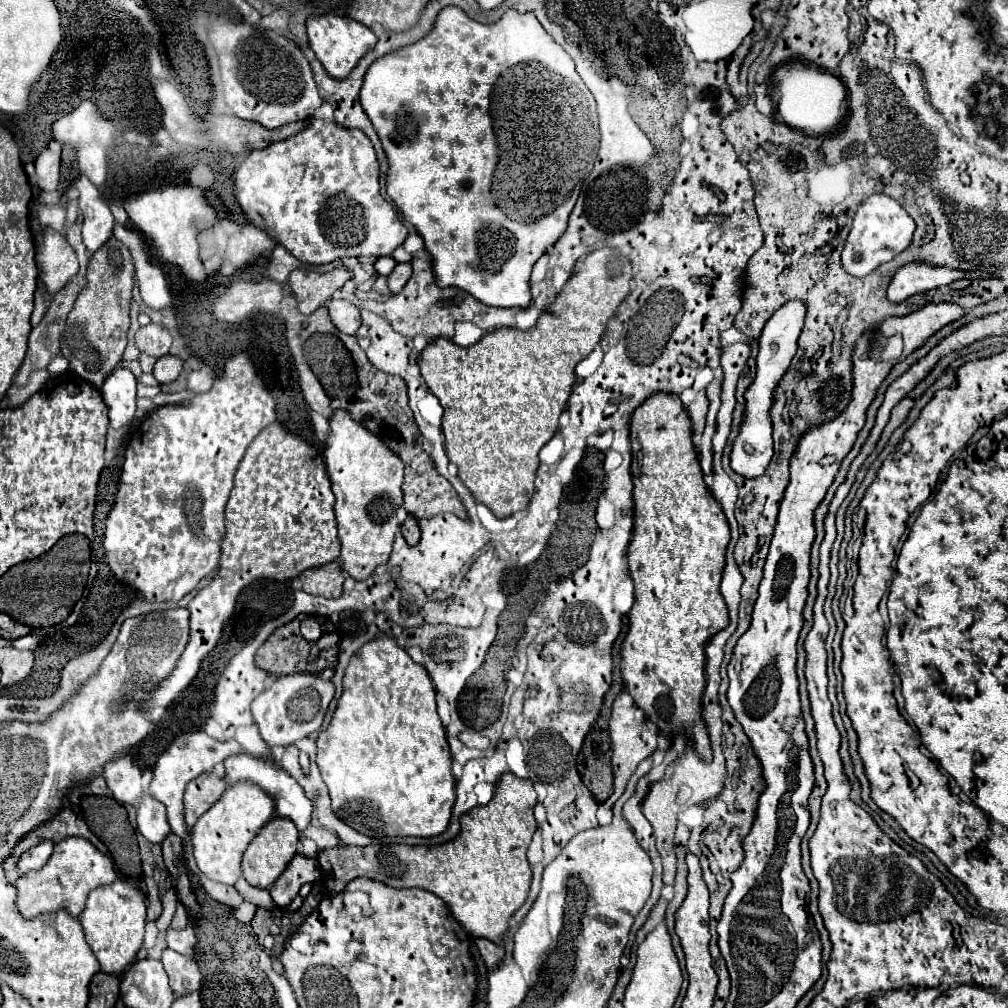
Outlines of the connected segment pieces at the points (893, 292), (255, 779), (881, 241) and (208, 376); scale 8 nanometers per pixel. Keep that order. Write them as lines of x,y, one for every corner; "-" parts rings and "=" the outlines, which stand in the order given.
912,261
894,271
894,279
890,281
890,287
888,287
888,299
892,303
900,303
910,295
924,293
940,285
948,285
968,275
970,273
966,271
954,271
950,267
934,267
926,261
=
246,753
240,755
232,755
224,761
224,781
226,785
234,785
234,783
254,783
258,787
262,787
266,791
266,795
270,795
274,799
274,811
278,817
290,817
294,821
294,825
302,831
308,823
310,823
310,815
312,815
312,803
310,799
304,795
302,787
298,787
298,783
294,781
294,777
290,777
282,767
278,767
272,759
262,759
262,757
252,757
=
884,193
868,195
856,209
854,223
852,223
852,229
846,239
846,247
842,251
844,269
854,277
868,275
878,265
894,259
894,255
898,255
900,251
904,251
910,245
914,227
916,225
912,221
912,217
902,209
902,205
896,199
892,199
=
202,367
198,371
188,373
186,389
192,393
202,393
202,391
208,391
212,383
214,383
214,371
210,367

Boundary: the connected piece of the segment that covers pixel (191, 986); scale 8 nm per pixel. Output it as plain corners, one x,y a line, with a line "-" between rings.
164,949
162,963
170,977
170,987
174,989
176,995
184,995
184,993
192,993
192,991
200,989
202,977
200,977
194,957
180,955
172,949

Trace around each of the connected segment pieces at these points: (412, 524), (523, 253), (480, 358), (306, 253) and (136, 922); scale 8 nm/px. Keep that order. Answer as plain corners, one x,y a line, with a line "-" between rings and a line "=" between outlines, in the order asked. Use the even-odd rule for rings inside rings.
408,515
408,519
402,521
402,527
400,527
404,539
408,545
416,545
418,539
420,539
420,529
418,529
418,521
414,519
414,515
=
444,7
438,13
438,19
434,21
430,35
422,37
420,41
416,41
412,45
400,47
398,51
392,51
390,55
382,55
382,59
376,59
368,67
366,79
364,79
362,91
360,91
360,103
364,107
364,113
372,121
376,133
382,141
384,153
388,157
386,193
394,201
394,205
402,211
404,219
408,219
416,227
420,237
424,239
424,247
432,255
432,267
434,267
434,277
436,277
438,287
464,289
472,297
476,297
478,301
486,303
486,305
494,305
494,307
528,307
530,305
528,279
530,279
532,265
546,251
546,247
554,245
560,239
560,235
566,231
568,215
580,195
580,187
582,187
584,177
592,171
592,165
594,165
596,153
598,153
598,141
600,141
596,107
582,107
582,103
578,103
578,99
574,99
574,87
570,87
570,83
566,83
566,79
562,79
562,75
554,75
554,71
546,71
546,67
542,67
542,63
530,63
530,59
534,59
534,51
538,51
538,41
536,41
536,27
538,25
540,23
532,11
518,13
516,9
508,9
496,23
484,25
484,23
470,19
460,7
-
564,107
570,107
570,115
566,115
566,119
564,119
-
502,265
506,271
506,283
502,283
504,281
=
604,247
604,249
596,249
592,253
586,255
584,261
578,261
576,267
574,267
574,273
572,277
568,279
568,283
562,287
562,291
558,293
558,297
554,299
554,303
540,315
538,323
528,329
528,331
522,331
522,329
498,329
498,331
490,331
486,333
478,343
470,345
470,347
458,347
452,339
446,339
446,337
438,337
434,341
430,341
426,345
426,349
420,353
420,359
418,359
418,367
420,367
420,373
426,381
426,385
430,387
430,391
438,397
440,405
444,407
444,417
442,417
442,431
444,431
444,437
446,437
446,455
448,459
458,467
458,477
462,479
462,483
472,491
474,499
484,503
496,517
508,517
512,515
514,511
524,511
528,507
528,501
534,493
534,473
538,469
538,451
554,437
554,433
558,431
558,417
560,413
564,411
564,405
568,401
568,395
570,395
570,389
576,381
574,377
574,367
576,363
586,357
600,341
604,329
606,329
606,323
608,319
614,317
616,313
616,307
624,301
624,297
630,293
630,279
632,279
632,267
628,263
628,259
618,251
618,249
610,249
610,247
=
312,117
300,133
252,151
236,169
236,197
248,219
262,227
276,243
286,247
302,263
322,265
342,257
382,257
400,247
408,229
398,219
394,207
380,195
376,151
364,131
338,127
334,121
=
118,877
114,883
90,891
86,909
80,915
80,923
84,927
88,945
94,951
102,971
114,975
122,973
136,959
136,953
144,941
144,923
146,923
144,895
128,879

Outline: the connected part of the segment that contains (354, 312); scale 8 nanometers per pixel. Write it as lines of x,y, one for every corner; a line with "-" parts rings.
332,299
328,303
328,313
332,323
338,327
338,331
346,333
346,335
354,335
360,327
360,311
344,299

